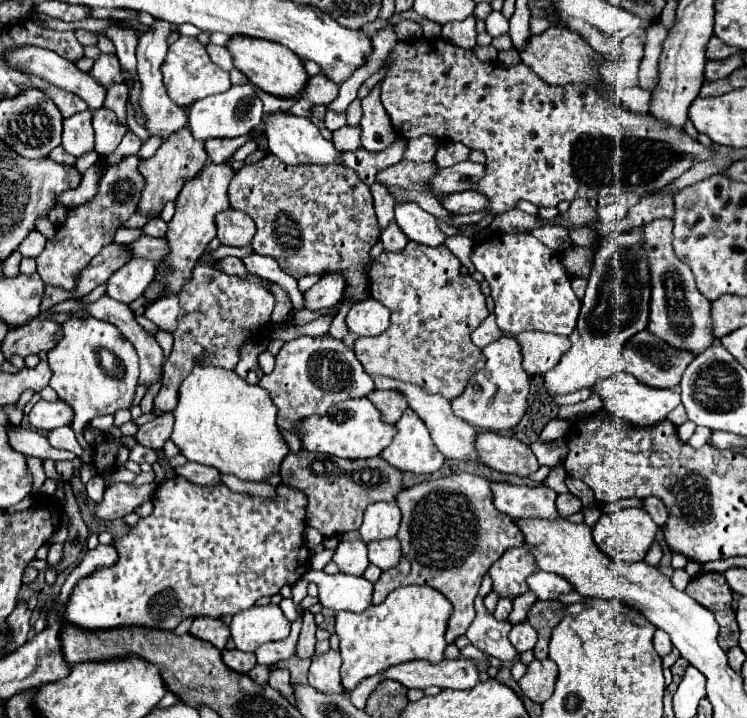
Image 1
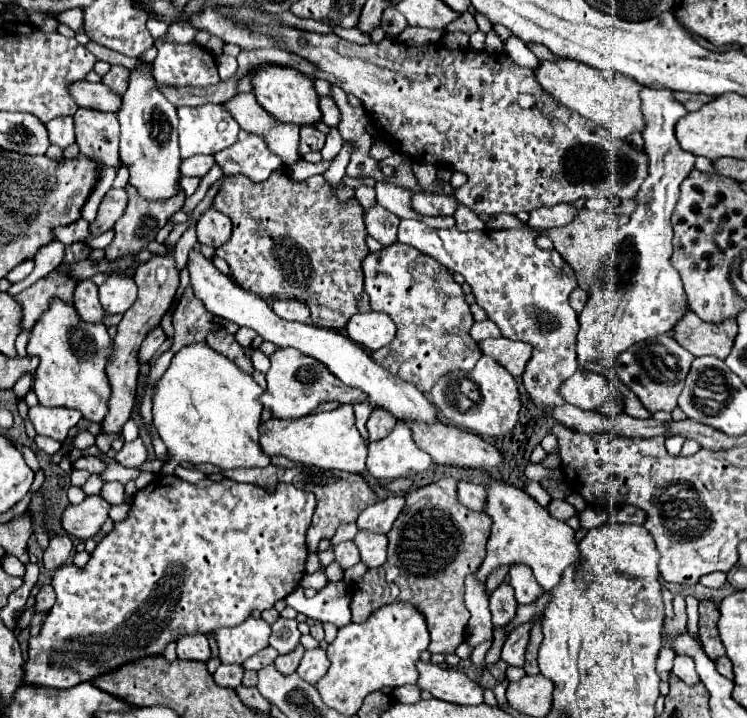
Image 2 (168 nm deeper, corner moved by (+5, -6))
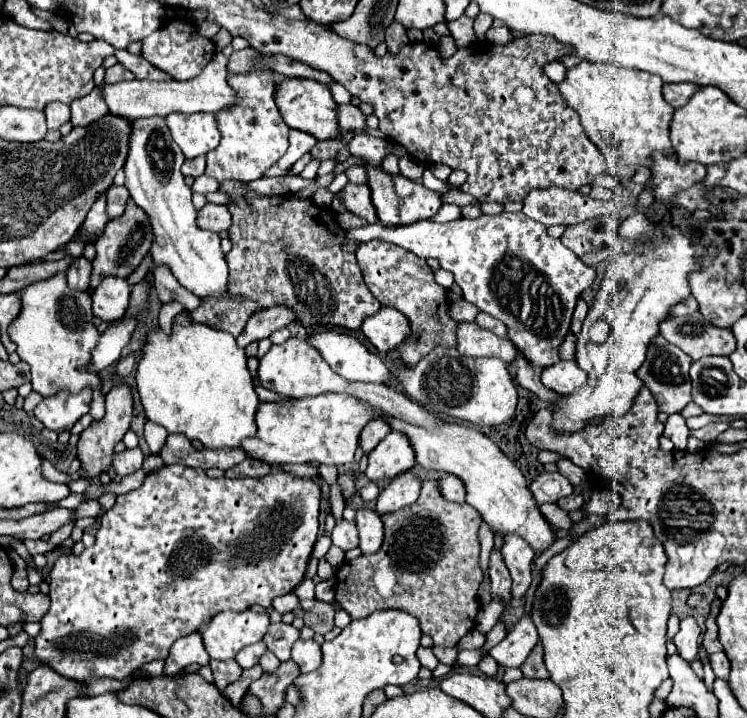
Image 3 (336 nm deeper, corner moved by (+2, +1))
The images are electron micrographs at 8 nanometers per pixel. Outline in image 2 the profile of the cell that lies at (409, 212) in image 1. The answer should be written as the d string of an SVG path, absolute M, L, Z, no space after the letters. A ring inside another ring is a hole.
M400 220L396 238L432 256L450 272L462 274L472 288L476 304L486 310L486 316L500 328L502 336L532 346L532 358L526 364L522 382L540 410L566 404L556 394L556 388L578 370L578 316L568 302L578 282L576 272L556 250L536 246L538 232L526 226L482 232L460 232L458 228L434 230L420 220Z

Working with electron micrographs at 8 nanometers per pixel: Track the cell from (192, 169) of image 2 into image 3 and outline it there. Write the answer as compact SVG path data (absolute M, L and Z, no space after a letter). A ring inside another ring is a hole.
M195 157L195 159L191 159L191 161L185 161L183 167L181 167L181 171L183 171L185 175L193 175L193 177L203 175L203 173L205 173L205 157Z

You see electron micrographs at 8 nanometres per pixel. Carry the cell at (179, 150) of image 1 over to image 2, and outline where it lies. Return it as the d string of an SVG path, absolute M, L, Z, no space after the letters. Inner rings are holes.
M126 188L128 192L128 206L124 216L114 224L114 240L106 246L106 260L118 260L118 258L126 258L126 256L134 256L140 250L144 250L148 246L148 242L152 242L158 234L158 230L168 222L168 218L178 212L184 204L184 192L180 190L172 200L160 200L160 202L148 202L148 200L140 200L136 188Z

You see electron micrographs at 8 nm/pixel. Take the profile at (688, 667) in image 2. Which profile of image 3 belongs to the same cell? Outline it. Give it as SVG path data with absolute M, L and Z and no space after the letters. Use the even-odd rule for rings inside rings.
M687 617L681 621L681 629L675 635L675 645L677 645L677 653L685 659L685 661L693 661L697 659L697 651L699 651L699 625L695 623L695 619Z

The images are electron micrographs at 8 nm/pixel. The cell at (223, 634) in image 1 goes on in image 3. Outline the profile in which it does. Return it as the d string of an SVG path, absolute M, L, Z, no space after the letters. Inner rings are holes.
M193 633L193 635L185 635L183 639L177 639L169 651L169 657L165 659L165 675L173 675L179 673L181 669L189 667L189 665L207 665L209 663L209 653L203 645L201 633Z

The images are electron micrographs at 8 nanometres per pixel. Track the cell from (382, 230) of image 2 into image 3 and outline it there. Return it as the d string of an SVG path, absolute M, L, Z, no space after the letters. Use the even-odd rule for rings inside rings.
M347 183L343 187L343 203L351 213L367 219L367 223L379 223L379 217L375 217L375 207L371 205L371 189L367 189L367 185Z

